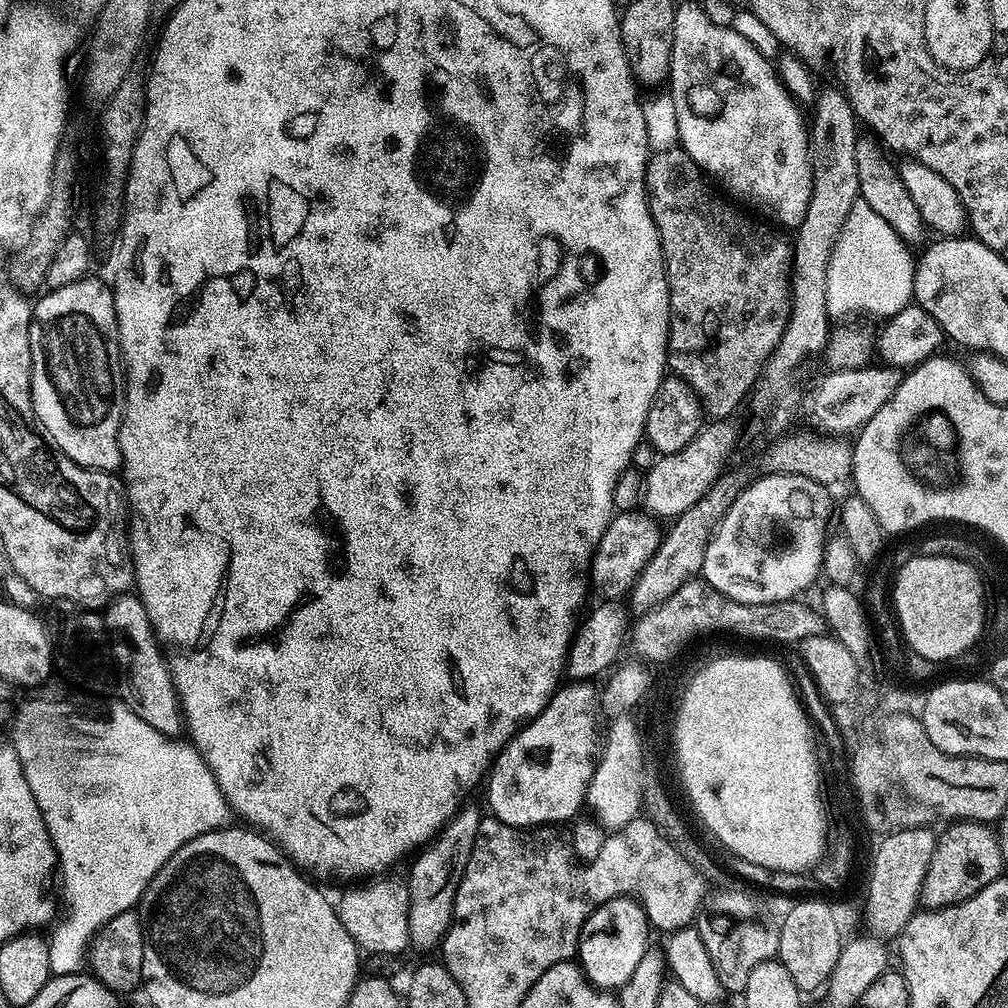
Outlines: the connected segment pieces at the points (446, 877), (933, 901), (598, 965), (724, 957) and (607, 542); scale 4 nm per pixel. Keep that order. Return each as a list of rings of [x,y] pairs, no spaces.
[[[465,803],[458,807],[449,817],[448,823],[419,853],[421,856],[413,862],[412,869],[409,870],[408,876],[406,875],[410,898],[408,939],[413,945],[417,944],[420,948],[432,948],[443,941],[444,933],[448,931],[452,921],[454,898],[458,894],[458,886],[464,877],[466,862],[470,862],[470,850],[474,850],[481,819],[482,812],[479,812],[474,805]]]
[[[957,820],[949,823],[948,828],[938,836],[934,858],[930,860],[928,873],[920,891],[920,904],[925,909],[949,908],[962,902],[978,890],[990,886],[990,882],[1001,879],[1004,872],[1005,845],[1000,843],[999,835],[992,832],[987,823],[978,820]]]
[[[616,896],[610,902],[598,906],[580,931],[578,945],[578,966],[584,977],[599,990],[618,990],[634,974],[638,962],[649,951],[648,915],[636,900]]]
[[[732,888],[725,892],[709,891],[696,913],[694,926],[706,946],[706,954],[710,954],[710,962],[714,962],[718,982],[725,993],[743,993],[754,966],[773,959],[778,950],[780,920],[772,917],[771,910],[748,892],[735,892]]]
[[[641,511],[621,512],[613,515],[612,521],[606,526],[606,534],[596,547],[596,553],[592,556],[590,569],[590,584],[604,595],[603,599],[608,602],[616,602],[620,595],[627,593],[640,572],[646,565],[648,559],[656,553],[662,539],[662,528],[659,528],[655,519],[649,518]]]

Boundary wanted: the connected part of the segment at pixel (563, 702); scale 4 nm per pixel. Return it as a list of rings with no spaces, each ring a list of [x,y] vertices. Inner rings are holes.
[[[570,682],[565,686],[557,687],[548,705],[508,741],[487,773],[488,804],[492,807],[489,809],[491,815],[503,824],[529,830],[541,826],[560,826],[563,820],[571,821],[577,815],[575,812],[585,807],[587,787],[590,786],[597,763],[594,757],[598,752],[596,724],[592,721],[594,688],[592,692],[593,685],[588,682]]]

